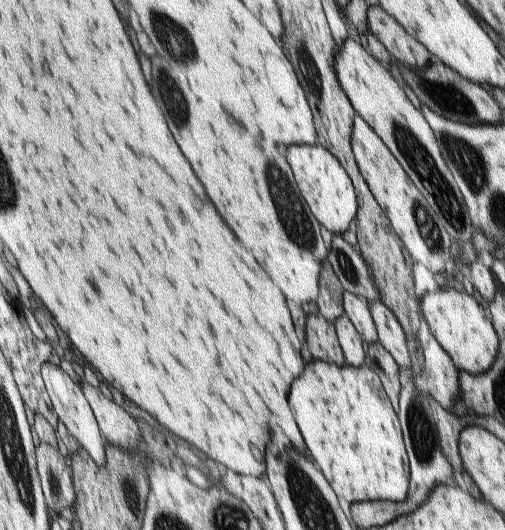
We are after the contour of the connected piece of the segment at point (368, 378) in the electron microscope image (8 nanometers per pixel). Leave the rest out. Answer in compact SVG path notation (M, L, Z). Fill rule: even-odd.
M313 360L306 365L301 378L293 383L289 397L290 408L298 412L298 424L302 424L301 435L306 436L308 456L328 478L338 498L350 504L406 500L410 490L410 462L406 458L406 446L402 442L398 416L375 368L368 364L354 368Z

